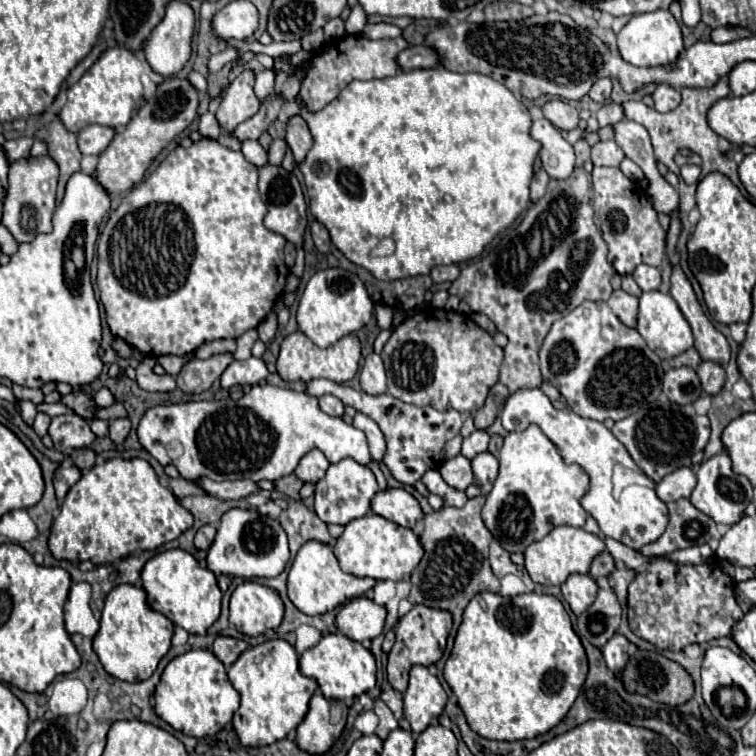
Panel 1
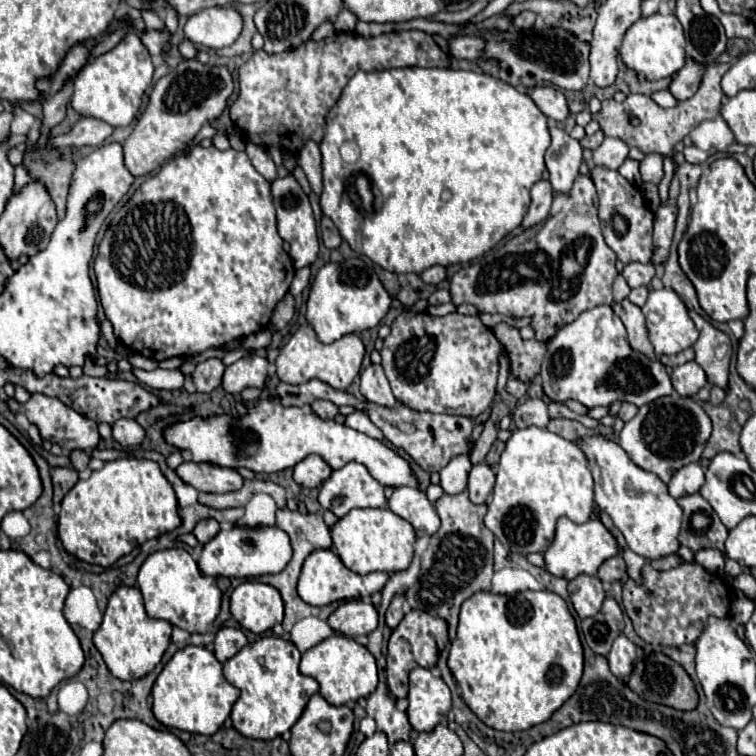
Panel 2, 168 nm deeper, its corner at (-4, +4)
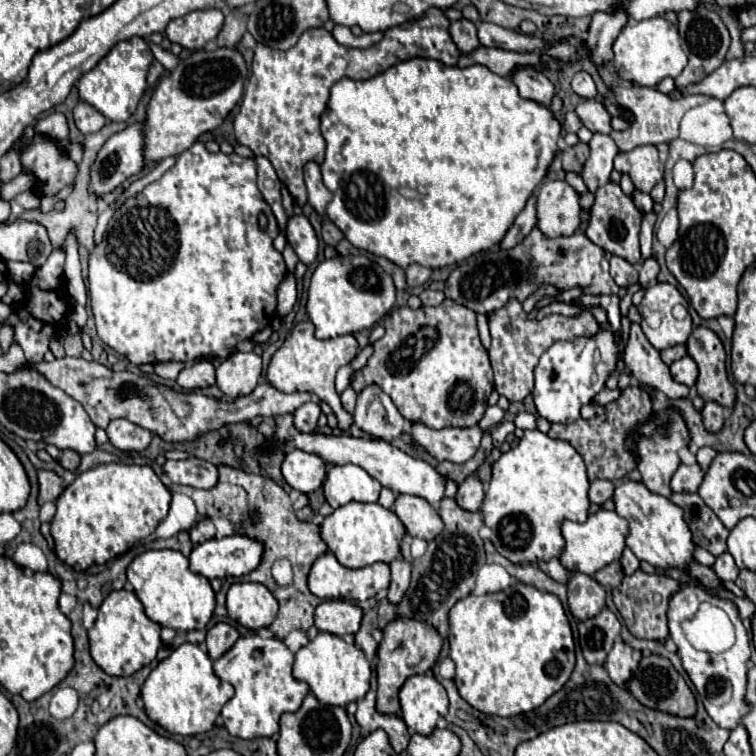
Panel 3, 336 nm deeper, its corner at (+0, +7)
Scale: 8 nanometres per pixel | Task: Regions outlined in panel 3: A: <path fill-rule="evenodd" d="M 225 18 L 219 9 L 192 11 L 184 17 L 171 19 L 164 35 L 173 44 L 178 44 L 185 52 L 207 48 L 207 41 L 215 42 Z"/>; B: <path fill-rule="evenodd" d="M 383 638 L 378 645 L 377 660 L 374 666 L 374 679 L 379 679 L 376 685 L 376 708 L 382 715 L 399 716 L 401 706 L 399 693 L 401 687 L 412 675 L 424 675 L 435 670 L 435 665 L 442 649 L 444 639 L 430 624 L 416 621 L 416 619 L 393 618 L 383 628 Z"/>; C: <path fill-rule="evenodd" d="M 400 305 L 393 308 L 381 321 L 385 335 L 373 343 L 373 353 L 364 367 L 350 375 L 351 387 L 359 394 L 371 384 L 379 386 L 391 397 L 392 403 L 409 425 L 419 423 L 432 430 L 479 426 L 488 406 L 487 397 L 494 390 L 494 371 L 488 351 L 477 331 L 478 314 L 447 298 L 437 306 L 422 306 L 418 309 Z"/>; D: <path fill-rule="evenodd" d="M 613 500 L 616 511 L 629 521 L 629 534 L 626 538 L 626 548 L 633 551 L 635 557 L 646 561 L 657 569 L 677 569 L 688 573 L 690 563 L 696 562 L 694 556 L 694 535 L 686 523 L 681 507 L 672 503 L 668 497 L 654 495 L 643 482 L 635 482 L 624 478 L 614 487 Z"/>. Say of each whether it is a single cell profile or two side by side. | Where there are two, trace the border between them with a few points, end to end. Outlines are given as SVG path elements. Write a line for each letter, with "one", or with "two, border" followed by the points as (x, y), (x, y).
A: one
B: one
C: one
D: one

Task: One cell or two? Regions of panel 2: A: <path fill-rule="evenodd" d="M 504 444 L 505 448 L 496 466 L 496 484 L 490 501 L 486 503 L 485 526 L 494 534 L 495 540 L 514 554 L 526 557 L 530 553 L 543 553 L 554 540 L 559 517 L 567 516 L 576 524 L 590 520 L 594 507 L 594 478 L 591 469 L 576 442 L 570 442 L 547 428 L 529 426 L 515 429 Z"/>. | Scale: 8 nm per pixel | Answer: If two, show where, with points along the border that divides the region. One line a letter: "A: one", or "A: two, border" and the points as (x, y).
A: one

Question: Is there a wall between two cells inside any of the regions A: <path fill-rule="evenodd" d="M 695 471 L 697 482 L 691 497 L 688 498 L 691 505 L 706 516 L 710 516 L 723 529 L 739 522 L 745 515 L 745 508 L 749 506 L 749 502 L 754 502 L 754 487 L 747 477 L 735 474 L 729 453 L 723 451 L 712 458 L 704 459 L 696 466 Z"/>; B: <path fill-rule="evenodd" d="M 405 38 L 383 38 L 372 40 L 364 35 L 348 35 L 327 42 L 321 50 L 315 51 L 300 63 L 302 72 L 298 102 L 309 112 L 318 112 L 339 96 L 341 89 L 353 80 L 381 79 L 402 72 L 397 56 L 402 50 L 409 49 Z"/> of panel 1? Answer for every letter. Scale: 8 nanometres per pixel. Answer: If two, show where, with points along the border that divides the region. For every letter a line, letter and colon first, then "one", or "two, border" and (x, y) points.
A: one
B: one

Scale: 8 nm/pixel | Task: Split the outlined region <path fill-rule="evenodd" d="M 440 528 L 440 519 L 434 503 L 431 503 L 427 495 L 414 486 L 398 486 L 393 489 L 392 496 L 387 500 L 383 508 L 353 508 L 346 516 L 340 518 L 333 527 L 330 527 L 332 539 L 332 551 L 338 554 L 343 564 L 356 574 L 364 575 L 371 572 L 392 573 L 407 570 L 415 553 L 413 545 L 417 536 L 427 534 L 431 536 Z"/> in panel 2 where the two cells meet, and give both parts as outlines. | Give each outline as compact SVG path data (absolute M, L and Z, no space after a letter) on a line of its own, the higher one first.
M398 486L393 489L386 507L403 520L409 522L417 536L431 536L440 528L440 519L434 503L427 495L414 486Z
M388 507L353 508L330 527L330 533L332 551L335 551L343 564L356 574L387 572L392 575L407 570L414 557L413 545L417 540L415 528L391 512Z

